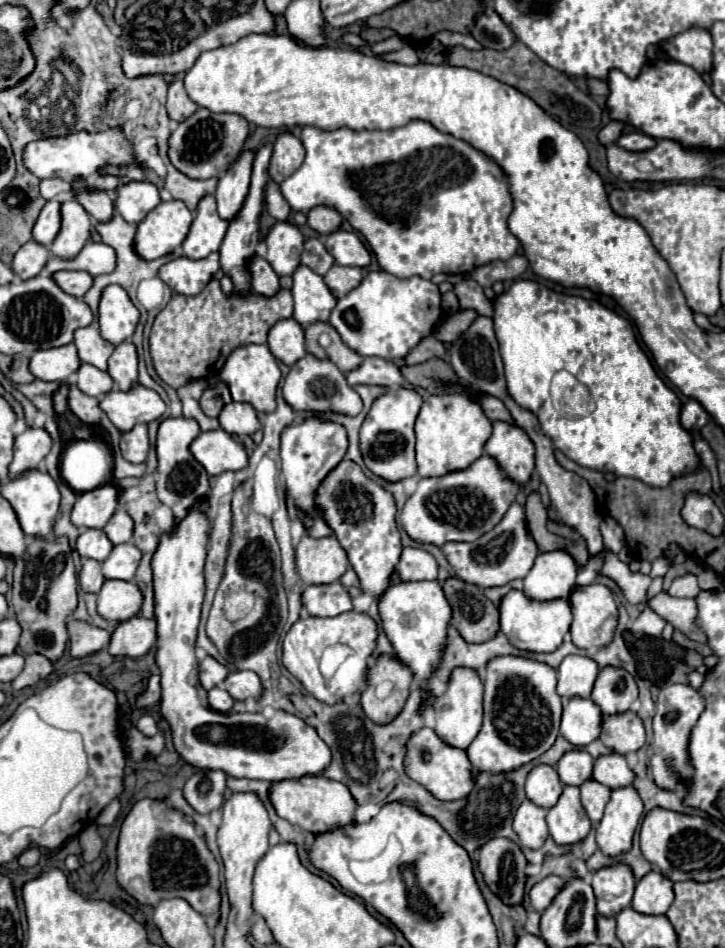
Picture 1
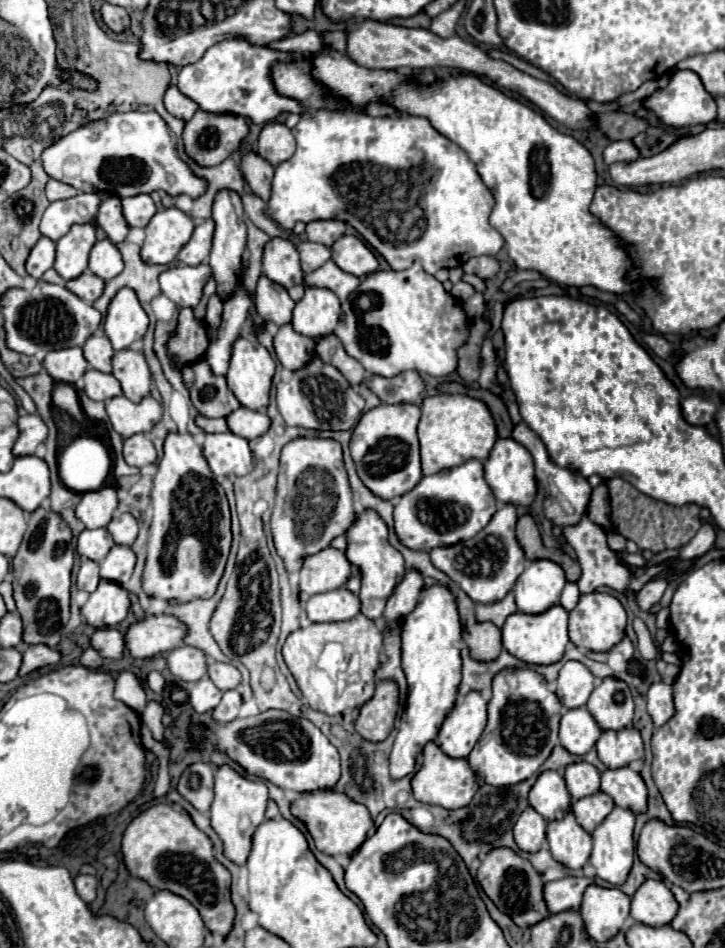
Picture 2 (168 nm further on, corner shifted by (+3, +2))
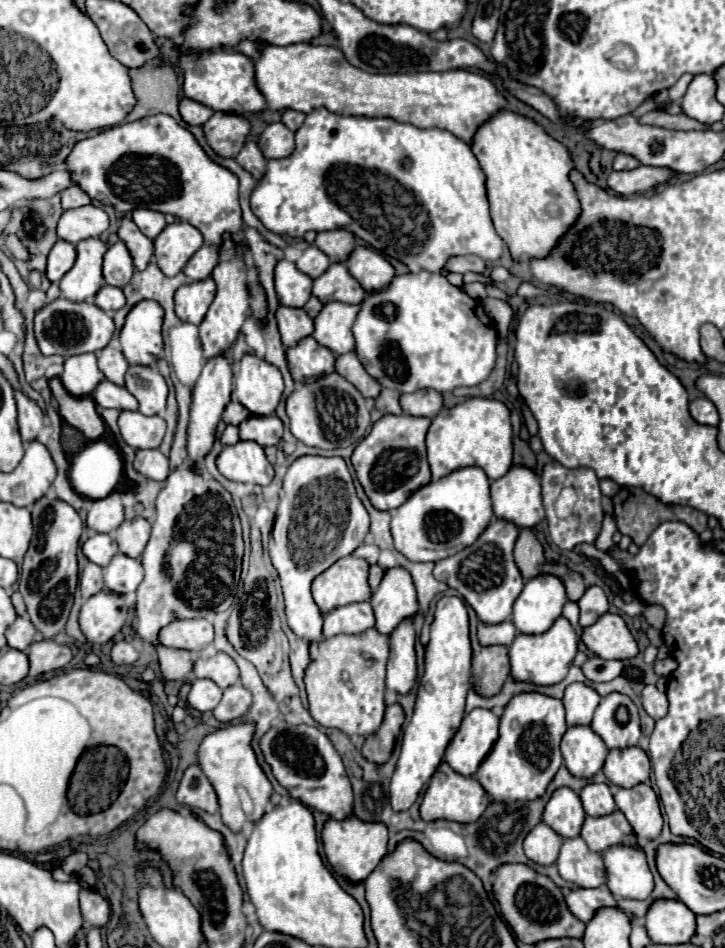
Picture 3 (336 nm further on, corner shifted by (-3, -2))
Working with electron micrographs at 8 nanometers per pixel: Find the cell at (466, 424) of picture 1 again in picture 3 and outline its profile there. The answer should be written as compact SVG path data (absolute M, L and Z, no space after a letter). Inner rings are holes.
M468 398L452 408L442 408L430 424L426 449L432 480L464 466L480 466L490 480L496 480L512 466L510 412L502 402L490 398Z

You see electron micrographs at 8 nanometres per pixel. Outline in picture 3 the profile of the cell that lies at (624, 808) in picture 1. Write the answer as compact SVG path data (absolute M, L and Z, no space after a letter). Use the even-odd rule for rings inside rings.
M616 844L604 850L602 856L606 866L606 886L616 898L644 900L650 896L654 880L640 848Z

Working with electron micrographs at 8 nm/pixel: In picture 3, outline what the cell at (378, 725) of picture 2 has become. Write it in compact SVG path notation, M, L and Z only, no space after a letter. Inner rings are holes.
M398 702L386 706L382 726L374 734L366 736L366 742L362 746L364 758L368 758L368 760L372 760L376 764L384 764L392 754L392 748L394 748L396 736L400 734L402 724L404 724L402 706Z

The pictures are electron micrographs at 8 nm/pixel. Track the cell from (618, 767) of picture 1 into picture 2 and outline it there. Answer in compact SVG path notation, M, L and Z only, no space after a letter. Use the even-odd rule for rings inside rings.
M630 768L606 770L602 774L602 792L606 792L616 806L644 814L648 810L648 790L642 776Z

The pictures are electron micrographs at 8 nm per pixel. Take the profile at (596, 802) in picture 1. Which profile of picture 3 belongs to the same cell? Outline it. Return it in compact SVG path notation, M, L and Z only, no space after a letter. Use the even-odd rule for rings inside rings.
M620 810L606 816L586 816L580 836L586 840L592 852L602 854L602 850L614 844L636 844L636 836L630 834L632 826Z

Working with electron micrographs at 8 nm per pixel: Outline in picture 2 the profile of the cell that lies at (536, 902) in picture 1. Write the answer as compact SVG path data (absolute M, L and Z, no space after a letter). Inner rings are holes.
M566 876L554 882L548 882L544 886L544 900L550 908L550 912L566 912L566 910L578 910L582 902L584 890L594 884L592 878L576 878L576 876Z

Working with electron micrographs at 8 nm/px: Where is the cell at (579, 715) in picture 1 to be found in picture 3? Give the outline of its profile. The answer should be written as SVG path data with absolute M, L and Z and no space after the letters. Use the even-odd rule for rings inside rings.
M570 726L562 738L562 756L574 776L594 776L608 754L608 748L590 726Z

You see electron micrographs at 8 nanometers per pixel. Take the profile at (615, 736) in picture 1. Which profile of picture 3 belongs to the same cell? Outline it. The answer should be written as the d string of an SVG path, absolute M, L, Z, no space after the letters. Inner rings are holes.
M640 746L614 748L608 752L604 762L604 774L614 786L632 788L638 782L648 780L650 760Z

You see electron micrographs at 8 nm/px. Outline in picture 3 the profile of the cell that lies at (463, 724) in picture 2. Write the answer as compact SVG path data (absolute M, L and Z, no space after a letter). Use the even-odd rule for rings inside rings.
M474 708L464 716L458 732L450 740L444 760L464 776L474 776L476 768L498 738L498 716L486 708Z

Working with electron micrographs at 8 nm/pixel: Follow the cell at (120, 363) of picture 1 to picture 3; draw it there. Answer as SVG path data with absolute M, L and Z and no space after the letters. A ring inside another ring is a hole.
M130 364L126 372L126 390L138 400L140 412L146 416L160 414L166 406L168 386L162 374L152 366Z

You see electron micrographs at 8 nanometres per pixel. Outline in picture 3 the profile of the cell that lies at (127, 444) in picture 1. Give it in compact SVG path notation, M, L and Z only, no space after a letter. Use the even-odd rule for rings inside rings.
M136 450L134 468L144 474L146 478L164 482L168 476L168 458L160 450Z

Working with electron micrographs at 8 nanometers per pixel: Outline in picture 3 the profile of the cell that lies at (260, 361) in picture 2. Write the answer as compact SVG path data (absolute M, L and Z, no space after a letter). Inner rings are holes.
M246 354L236 372L232 398L244 404L254 416L274 414L280 398L282 398L284 382L280 370L258 358L256 354Z

